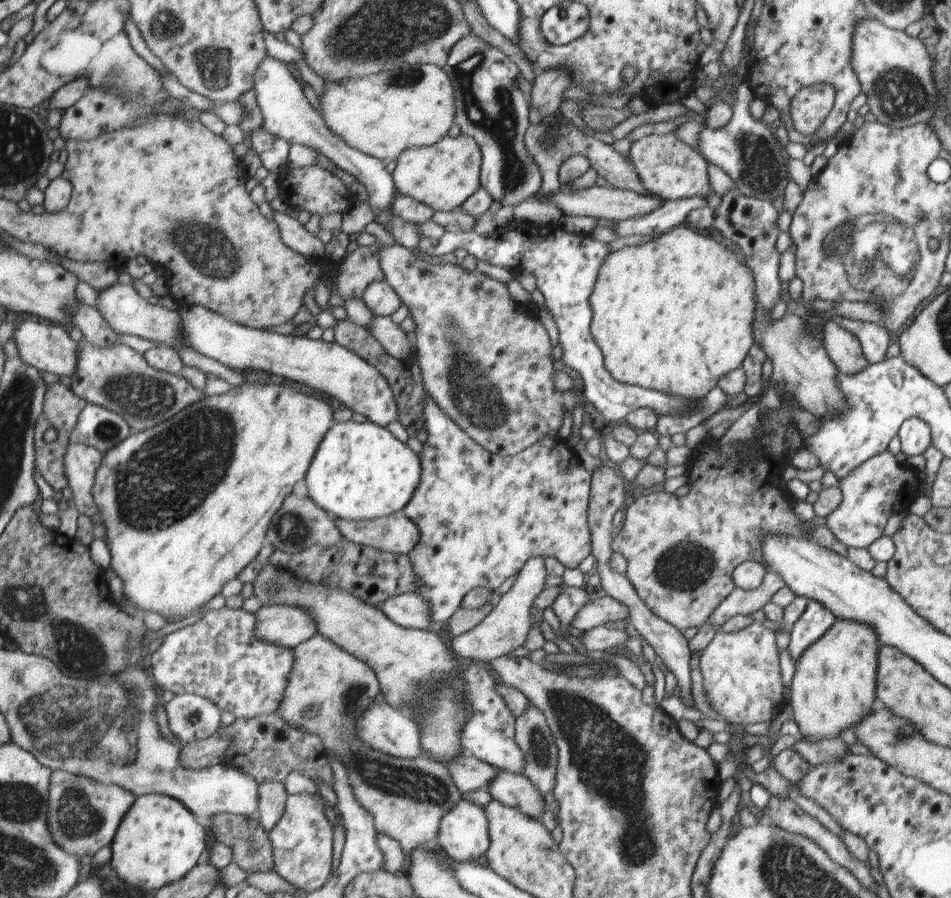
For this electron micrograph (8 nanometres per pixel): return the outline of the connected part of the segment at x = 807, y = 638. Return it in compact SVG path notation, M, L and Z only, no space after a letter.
M808 600L803 614L788 627L787 631L786 649L794 666L808 646L827 633L835 621L836 618L829 609L817 601Z

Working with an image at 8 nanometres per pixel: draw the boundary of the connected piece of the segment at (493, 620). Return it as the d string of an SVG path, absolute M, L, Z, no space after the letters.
M532 557L518 572L511 587L500 595L497 603L485 615L485 618L466 633L451 637L451 652L462 662L487 663L492 658L509 654L523 645L528 630L533 625L533 599L541 592L544 585L545 568L542 557Z

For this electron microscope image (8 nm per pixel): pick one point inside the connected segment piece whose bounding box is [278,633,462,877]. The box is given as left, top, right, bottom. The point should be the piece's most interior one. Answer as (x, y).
(329, 689)

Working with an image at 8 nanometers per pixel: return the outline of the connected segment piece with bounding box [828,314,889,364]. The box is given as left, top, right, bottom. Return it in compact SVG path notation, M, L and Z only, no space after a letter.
M828 315L834 323L849 331L858 340L862 353L869 364L885 359L885 350L889 345L889 332L883 324L853 320L852 318L841 317L841 315Z

